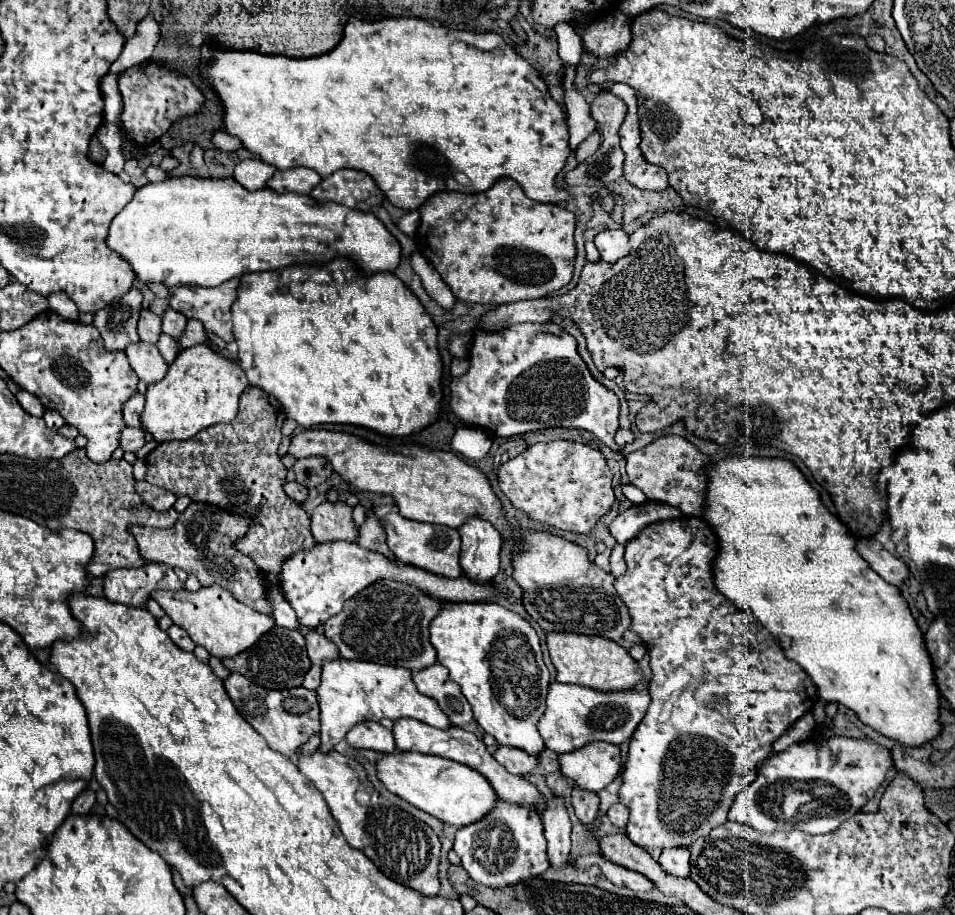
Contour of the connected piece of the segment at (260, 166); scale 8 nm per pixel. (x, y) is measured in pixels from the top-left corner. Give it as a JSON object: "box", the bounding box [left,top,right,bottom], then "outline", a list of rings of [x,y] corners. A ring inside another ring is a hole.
{"box":[233,159,275,191],"outline":[[[247,159],[247,161],[241,161],[237,167],[235,167],[235,175],[233,179],[237,183],[241,183],[245,189],[249,191],[257,191],[257,189],[263,189],[267,179],[271,179],[275,173],[275,169],[259,159]]]}

